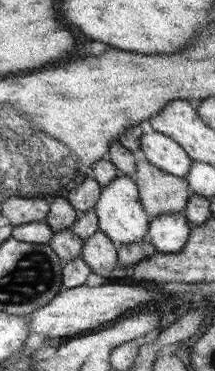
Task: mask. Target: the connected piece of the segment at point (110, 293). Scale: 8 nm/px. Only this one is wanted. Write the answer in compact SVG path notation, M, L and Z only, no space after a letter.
M106 283L99 286L90 287L80 285L74 288L63 288L56 296L44 306L32 311L26 315L29 320L29 329L31 332L46 334L46 338L72 338L78 332L92 330L102 326L104 322L112 322L118 316L122 316L126 310L144 306L150 302L160 302L164 296L160 292L154 292L140 285L128 285L118 283Z

